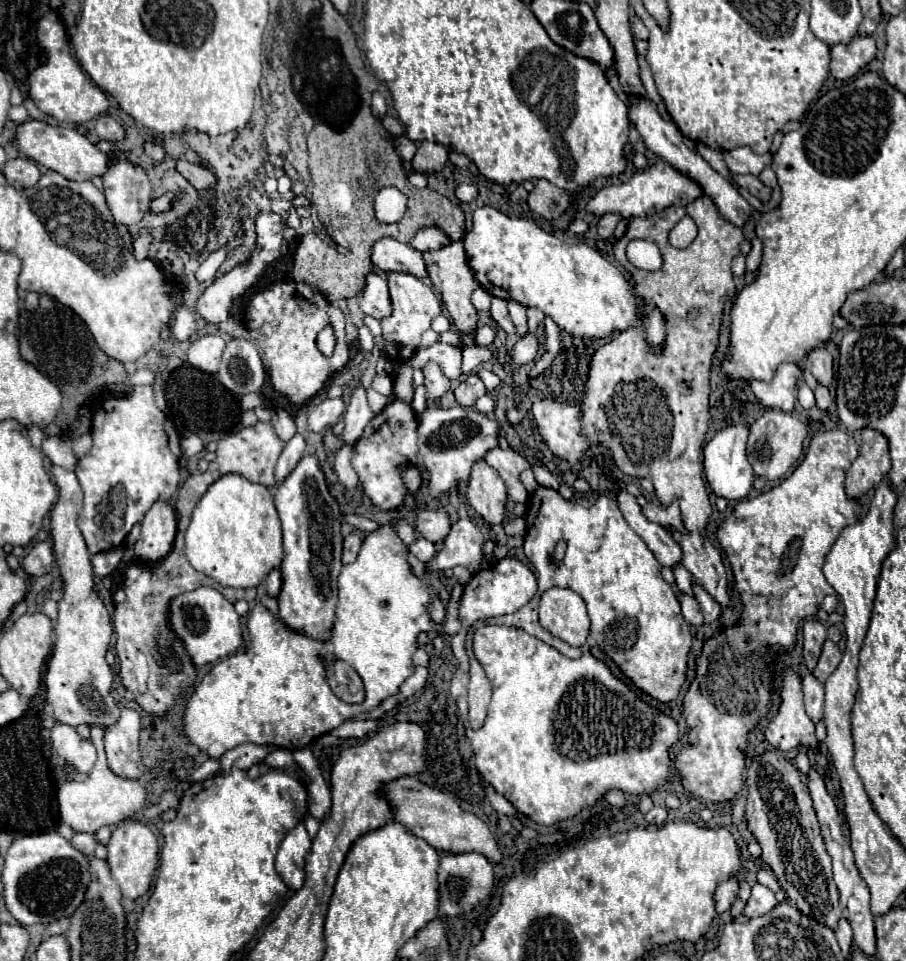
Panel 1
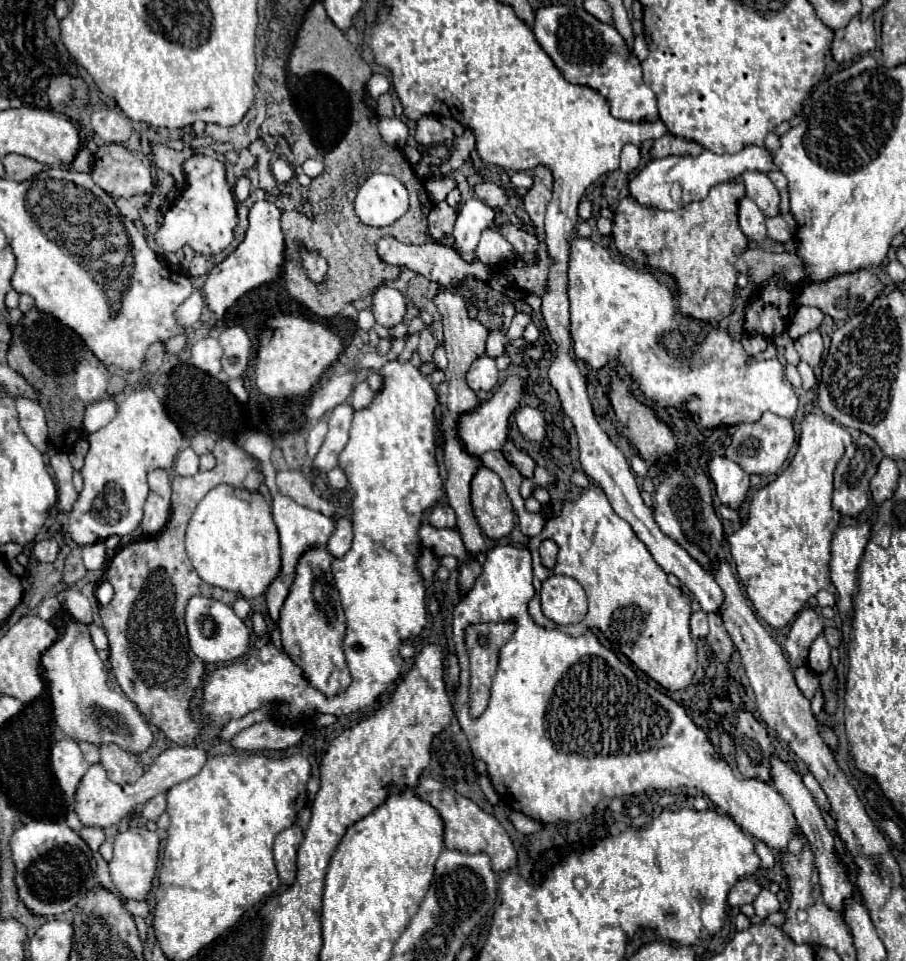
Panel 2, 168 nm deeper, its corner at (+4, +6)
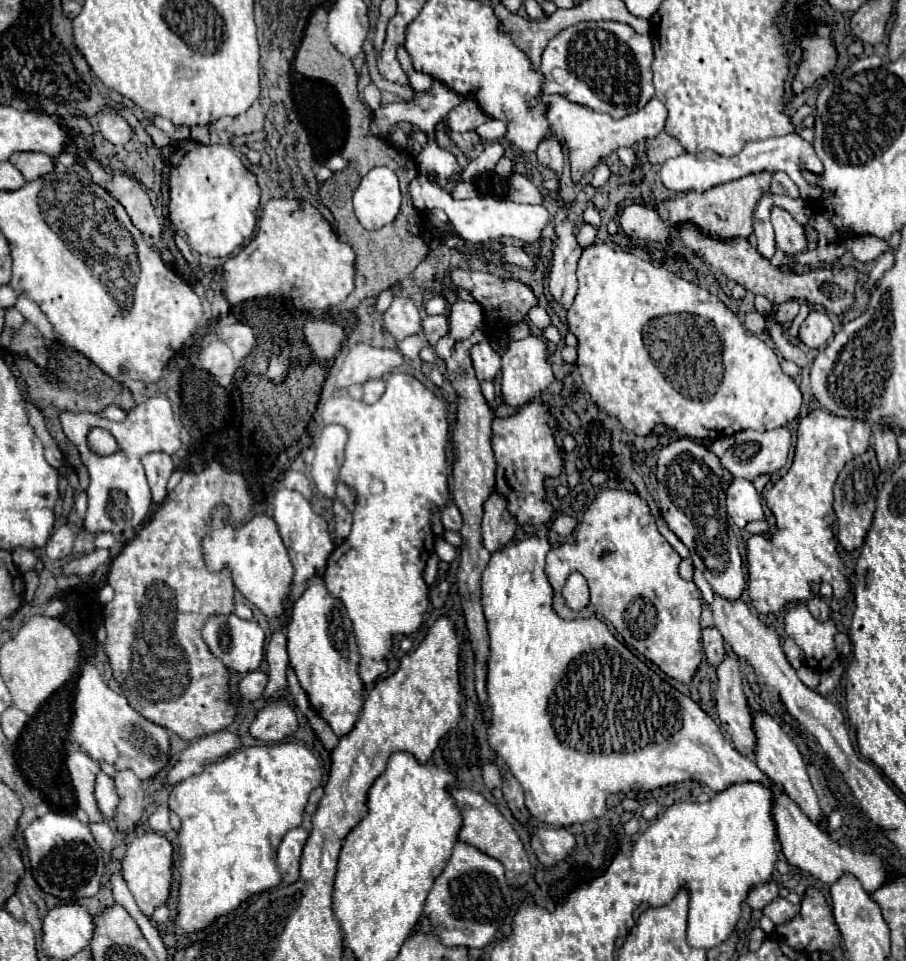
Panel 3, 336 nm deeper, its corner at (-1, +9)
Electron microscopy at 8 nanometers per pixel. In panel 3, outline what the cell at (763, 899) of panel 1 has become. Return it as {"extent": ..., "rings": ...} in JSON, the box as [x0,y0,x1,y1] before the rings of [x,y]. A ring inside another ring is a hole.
{"extent":[763,898,797,926],"rings":[[[777,898],[777,900],[773,900],[769,906],[765,906],[763,914],[765,914],[767,918],[771,918],[775,926],[781,926],[781,924],[787,924],[787,922],[797,914],[797,906],[793,906],[793,904],[787,902],[785,898]]]}

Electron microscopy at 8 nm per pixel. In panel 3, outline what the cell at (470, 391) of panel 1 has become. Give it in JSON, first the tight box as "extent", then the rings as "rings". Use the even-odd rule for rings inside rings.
{"extent":[471,342,501,380],"rings":[[[489,342],[471,346],[471,360],[479,380],[493,380],[501,370],[501,356],[491,348]]]}

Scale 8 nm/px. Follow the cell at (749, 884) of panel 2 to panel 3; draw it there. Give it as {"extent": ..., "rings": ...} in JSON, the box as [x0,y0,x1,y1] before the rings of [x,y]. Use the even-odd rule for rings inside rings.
{"extent":[747,882,779,910],"rings":[[[765,882],[761,886],[755,886],[749,896],[747,896],[747,904],[753,910],[763,910],[771,900],[779,898],[779,888],[775,882]]]}

